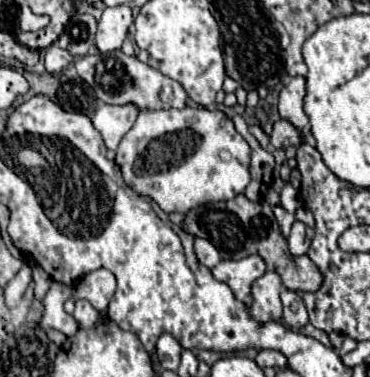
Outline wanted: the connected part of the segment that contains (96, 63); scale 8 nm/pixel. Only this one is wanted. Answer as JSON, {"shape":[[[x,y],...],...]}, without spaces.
{"shape":[[[120,50],[114,52],[100,52],[94,56],[82,56],[76,60],[76,72],[82,80],[86,80],[96,96],[106,104],[128,104],[134,102],[138,108],[184,108],[186,106],[186,92],[184,88],[158,72],[156,68],[150,68],[148,64],[142,64],[136,56],[126,56]]]}

